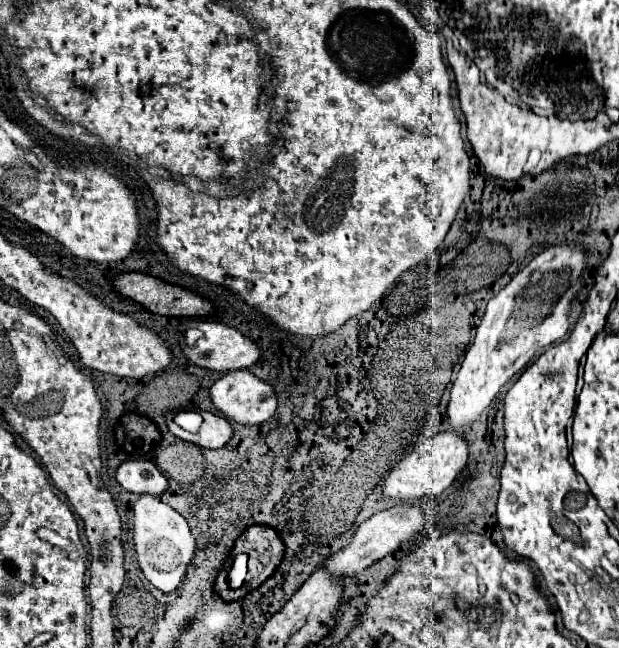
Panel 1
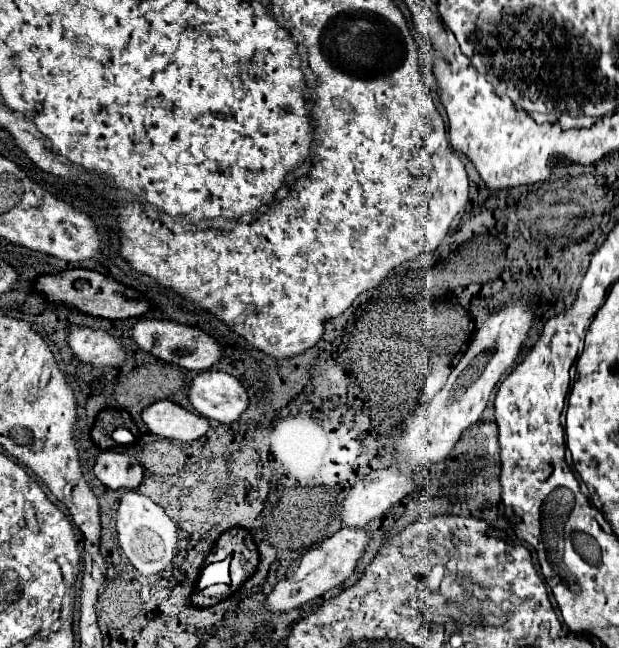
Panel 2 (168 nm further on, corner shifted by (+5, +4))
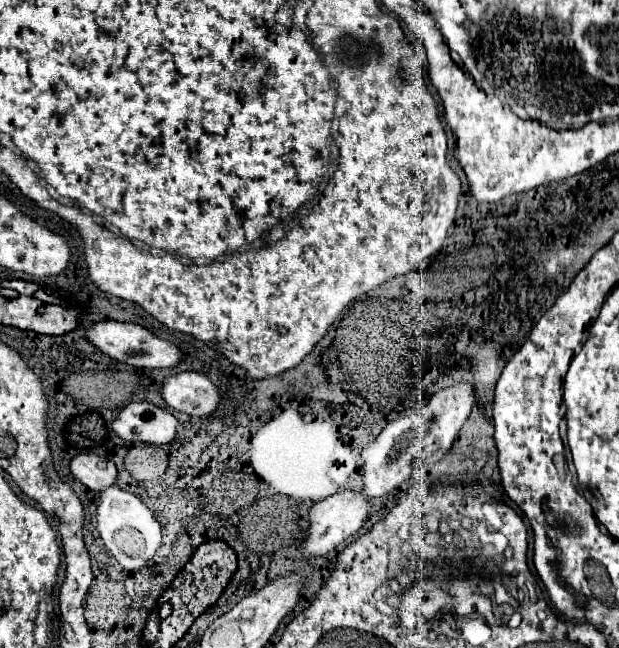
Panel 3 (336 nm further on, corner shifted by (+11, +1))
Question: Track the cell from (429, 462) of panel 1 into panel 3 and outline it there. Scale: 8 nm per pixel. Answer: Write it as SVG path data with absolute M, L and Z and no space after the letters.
M345 490L339 494L333 494L317 504L311 506L309 510L309 534L305 542L301 544L301 556L303 560L313 560L319 556L325 556L333 550L337 550L341 544L345 544L351 536L359 532L363 526L367 514L369 514L369 498L365 494L357 494L353 490Z

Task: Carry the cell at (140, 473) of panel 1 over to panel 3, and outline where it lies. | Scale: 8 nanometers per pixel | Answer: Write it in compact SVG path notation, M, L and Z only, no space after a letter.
M77 454L69 462L71 476L91 490L109 488L117 480L117 468L111 460L95 454Z

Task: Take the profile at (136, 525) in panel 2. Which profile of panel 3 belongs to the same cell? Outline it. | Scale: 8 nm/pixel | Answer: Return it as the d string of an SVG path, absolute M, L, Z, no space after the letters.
M109 486L99 492L99 504L95 512L97 512L97 530L101 534L105 548L125 570L145 566L145 562L159 550L161 526L155 520L153 512L135 494L121 490L117 486Z

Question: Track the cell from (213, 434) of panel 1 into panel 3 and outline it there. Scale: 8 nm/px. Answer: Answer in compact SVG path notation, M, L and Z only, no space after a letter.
M129 402L119 410L111 428L125 442L145 442L161 446L175 438L177 424L179 422L167 410L155 404Z

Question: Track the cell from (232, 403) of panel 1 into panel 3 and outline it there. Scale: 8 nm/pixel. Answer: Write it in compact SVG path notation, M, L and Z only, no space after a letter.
M199 372L167 376L159 392L169 408L189 416L207 416L215 412L219 404L219 390Z

